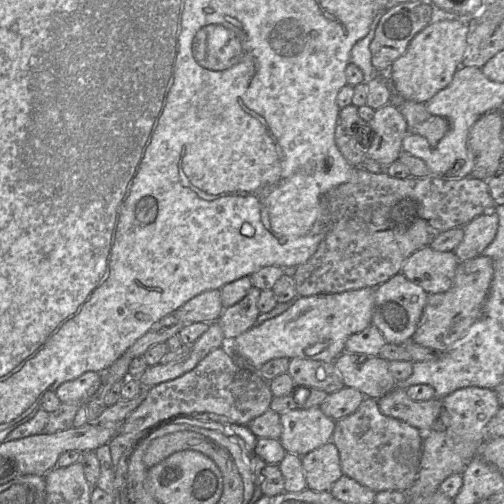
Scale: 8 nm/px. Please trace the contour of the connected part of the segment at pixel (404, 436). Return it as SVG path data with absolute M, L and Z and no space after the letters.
M365 397L354 413L335 421L335 429L331 441L339 451L343 474L376 493L384 490L407 492L417 477L418 472L410 471L409 468L397 460L397 450L401 446L422 450L423 434L417 428L403 421L382 414L378 401L375 399Z

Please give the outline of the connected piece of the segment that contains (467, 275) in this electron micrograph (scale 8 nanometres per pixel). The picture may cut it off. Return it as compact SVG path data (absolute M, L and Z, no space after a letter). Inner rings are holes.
M480 255L458 262L450 289L443 293L428 294L421 320L412 336L413 341L438 353L451 349L481 317L493 275L493 261L487 256Z

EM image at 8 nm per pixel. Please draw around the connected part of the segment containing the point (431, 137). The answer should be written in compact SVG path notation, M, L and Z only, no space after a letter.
M391 90L391 103L404 116L408 133L421 135L430 144L439 142L451 129L448 119L428 112L426 103L405 100L395 90Z

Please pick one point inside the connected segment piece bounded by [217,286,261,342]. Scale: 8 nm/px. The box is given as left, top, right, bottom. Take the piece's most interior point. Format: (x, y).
(240, 317)

